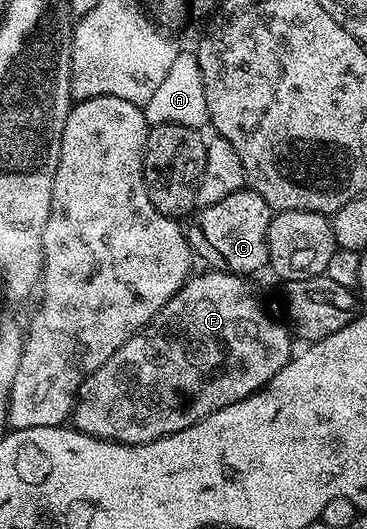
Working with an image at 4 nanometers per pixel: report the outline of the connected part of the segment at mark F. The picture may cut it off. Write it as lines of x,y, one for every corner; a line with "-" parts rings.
204,272
198,277
197,274
190,276
145,328
131,335
131,339
127,339
127,343
123,343
123,347
103,363
103,367
86,377
73,407
72,428
104,441
142,445
175,431
183,431
183,427
191,427
207,415
250,397
294,356
294,338
290,330
265,310
248,276

